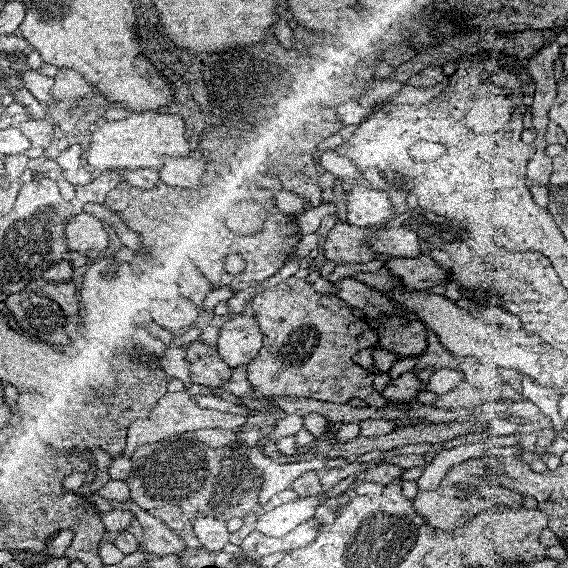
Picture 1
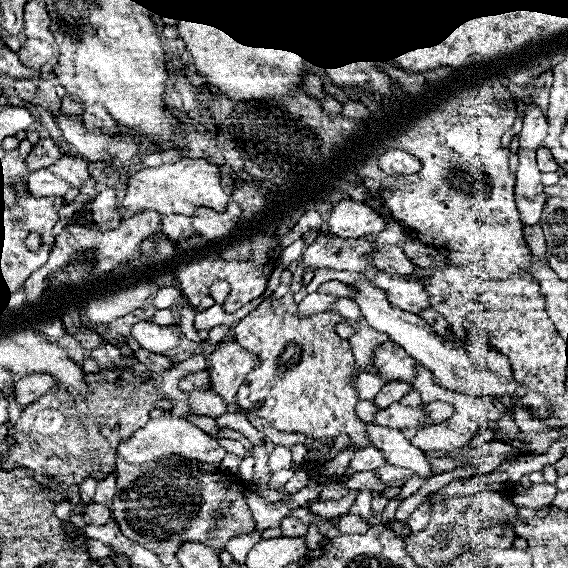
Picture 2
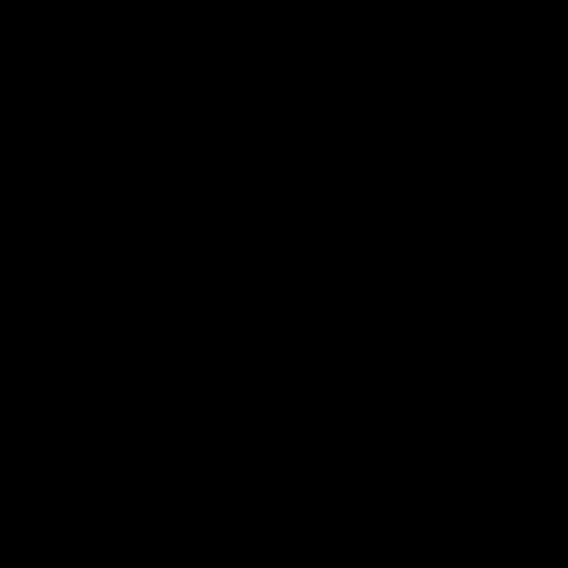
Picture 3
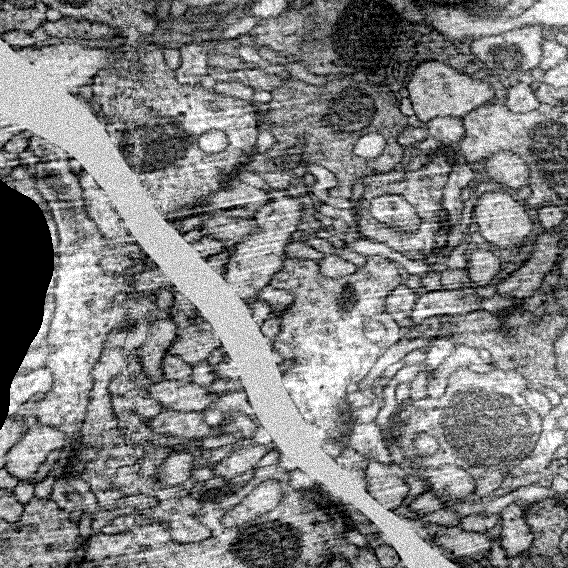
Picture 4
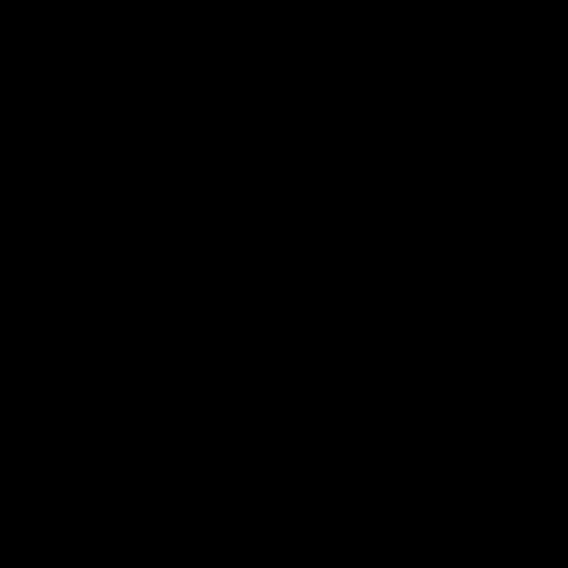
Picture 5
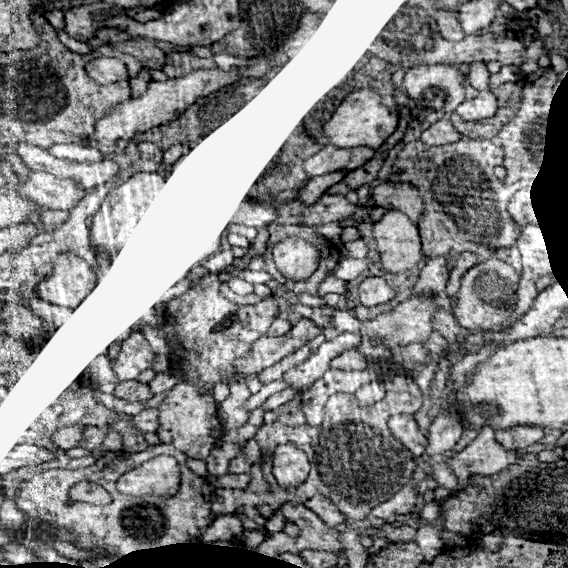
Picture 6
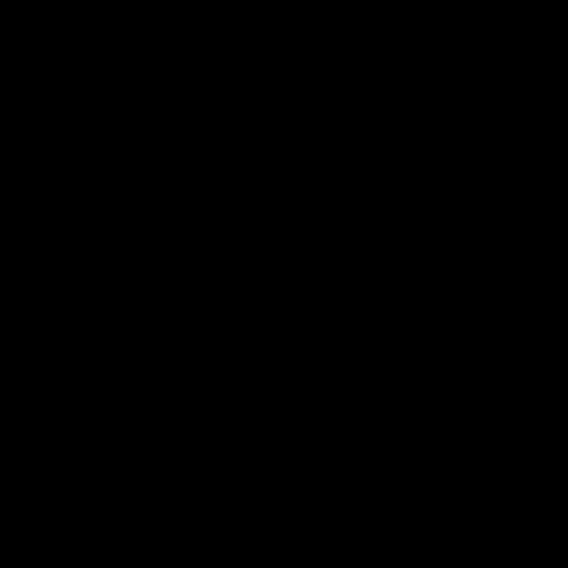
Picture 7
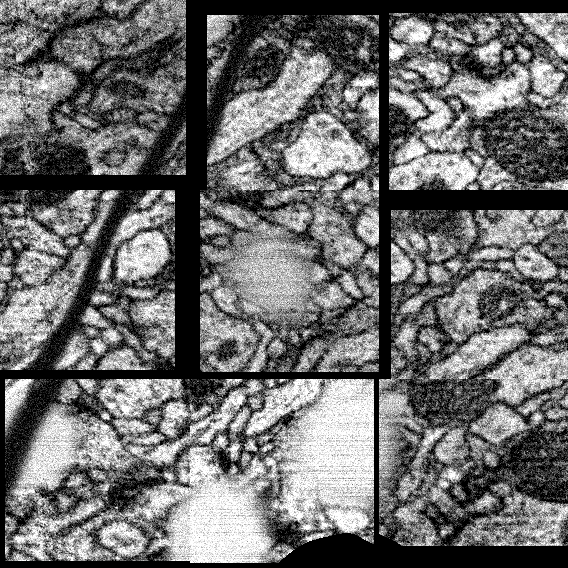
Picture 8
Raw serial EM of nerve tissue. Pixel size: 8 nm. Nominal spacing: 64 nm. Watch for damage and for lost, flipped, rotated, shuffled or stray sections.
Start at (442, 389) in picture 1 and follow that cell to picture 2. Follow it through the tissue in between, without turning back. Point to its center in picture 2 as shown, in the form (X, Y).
(439, 412)

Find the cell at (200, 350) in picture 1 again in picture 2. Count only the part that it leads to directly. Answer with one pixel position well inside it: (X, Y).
(201, 379)

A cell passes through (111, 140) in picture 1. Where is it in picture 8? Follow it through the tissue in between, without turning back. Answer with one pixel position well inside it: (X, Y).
(327, 146)

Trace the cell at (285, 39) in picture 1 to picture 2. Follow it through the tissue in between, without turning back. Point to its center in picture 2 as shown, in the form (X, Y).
(313, 85)

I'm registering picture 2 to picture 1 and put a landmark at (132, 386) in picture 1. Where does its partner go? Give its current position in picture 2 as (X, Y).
(118, 409)

